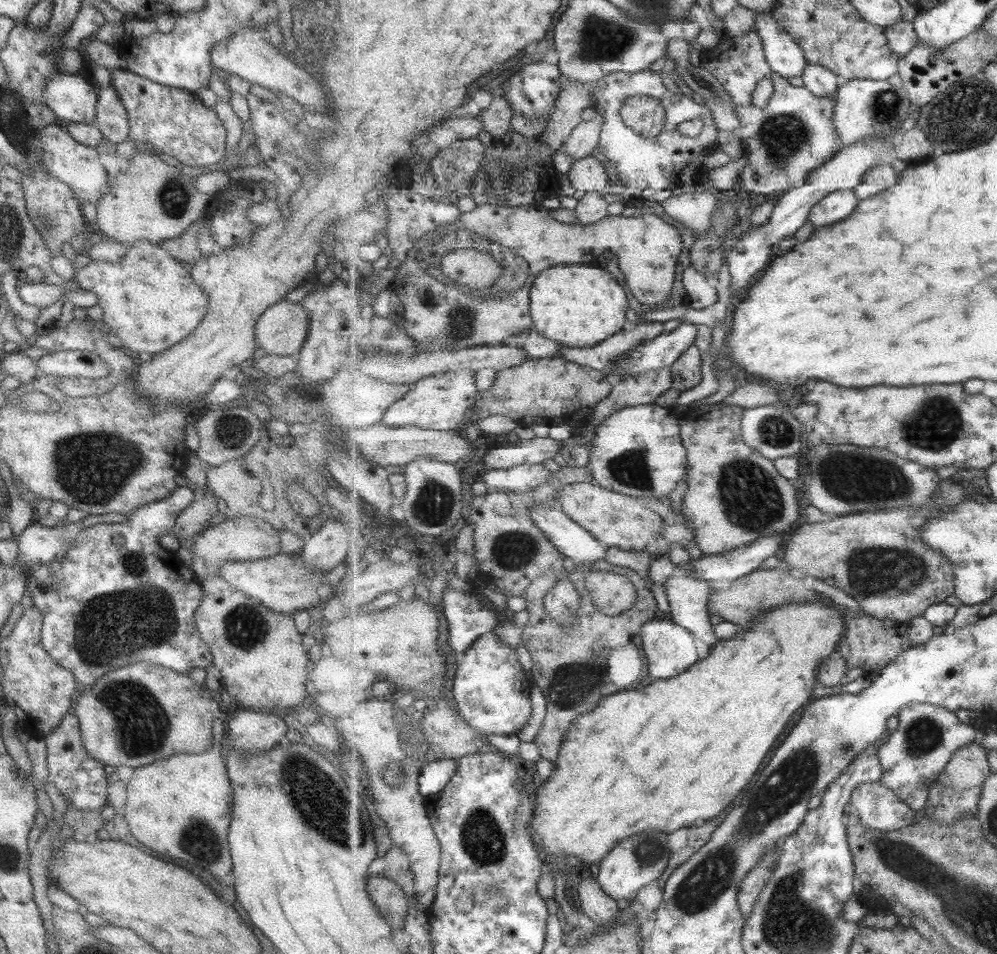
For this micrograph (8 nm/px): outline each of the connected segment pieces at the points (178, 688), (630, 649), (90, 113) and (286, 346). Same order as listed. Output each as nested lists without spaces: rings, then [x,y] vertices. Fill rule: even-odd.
[[[135,662],[107,671],[93,686],[74,698],[71,712],[77,717],[83,749],[89,757],[104,765],[133,768],[179,753],[197,754],[209,750],[211,722],[225,716],[216,695],[192,681],[188,674],[147,662]]]
[[[601,559],[593,565],[579,563],[567,571],[567,577],[545,575],[531,583],[526,592],[528,601],[526,611],[529,613],[529,619],[523,627],[521,636],[521,644],[533,658],[531,669],[533,683],[541,688],[547,697],[548,713],[543,728],[535,736],[534,742],[539,745],[542,757],[554,765],[559,760],[563,740],[573,720],[595,710],[607,696],[636,687],[646,674],[648,659],[642,629],[651,618],[654,618],[653,613],[658,610],[655,594],[645,586],[645,580],[635,570],[616,566]],[[593,568],[619,572],[629,581],[635,582],[637,586],[635,606],[617,616],[607,616],[599,608],[595,608],[595,604],[591,602],[591,593],[584,584],[585,574],[593,571]],[[567,578],[575,584],[583,598],[580,608],[573,612],[573,616],[577,616],[577,629],[573,629],[571,633],[559,627],[557,619],[549,618],[549,613],[545,609],[545,597],[549,591]]]
[[[55,73],[45,81],[45,102],[59,123],[94,124],[97,89],[75,73]]]
[[[285,299],[261,314],[254,329],[257,346],[266,355],[296,356],[307,339],[310,314],[299,303]]]

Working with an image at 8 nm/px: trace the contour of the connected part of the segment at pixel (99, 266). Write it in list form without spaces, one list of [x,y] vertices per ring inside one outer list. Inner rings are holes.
[[[141,239],[127,247],[121,261],[105,263],[93,260],[74,273],[73,280],[79,289],[93,292],[97,306],[102,310],[102,321],[121,340],[122,349],[133,356],[141,353],[156,355],[184,340],[201,323],[207,312],[207,295],[193,283],[186,265],[169,256],[158,244]]]

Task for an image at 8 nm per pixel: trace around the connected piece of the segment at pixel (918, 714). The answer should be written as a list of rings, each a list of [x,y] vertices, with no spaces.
[[[911,703],[899,713],[899,726],[880,747],[883,766],[881,779],[889,789],[905,801],[913,811],[925,810],[929,789],[937,782],[941,771],[948,766],[957,750],[975,742],[975,728],[964,724],[955,716],[955,711],[931,703]]]

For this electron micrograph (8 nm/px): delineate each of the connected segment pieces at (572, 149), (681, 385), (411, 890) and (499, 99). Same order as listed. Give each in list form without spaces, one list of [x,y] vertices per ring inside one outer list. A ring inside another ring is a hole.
[[[597,111],[597,116],[588,122],[583,122],[571,132],[569,140],[563,144],[561,152],[567,154],[571,160],[589,157],[595,150],[599,150],[601,130],[604,124],[603,112]]]
[[[694,345],[675,362],[675,365],[671,366],[673,389],[686,392],[701,384],[703,381],[701,353],[702,351]]]
[[[393,848],[379,863],[378,869],[387,879],[397,882],[410,900],[416,898],[417,891],[410,858],[401,849]]]
[[[497,95],[492,99],[490,106],[481,111],[478,117],[484,123],[483,130],[487,131],[496,141],[511,130],[516,112],[507,97]]]

